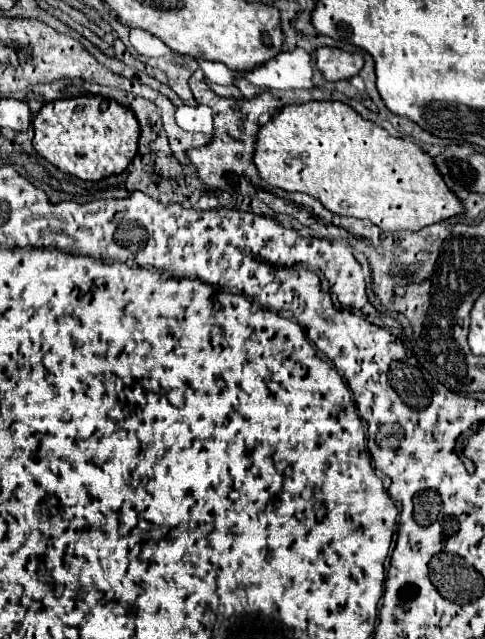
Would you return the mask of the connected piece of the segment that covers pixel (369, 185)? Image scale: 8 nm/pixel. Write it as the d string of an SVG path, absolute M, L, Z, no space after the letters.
M306 102L278 110L258 132L254 164L268 184L286 192L304 192L338 216L364 218L382 230L416 232L456 214L464 214L464 204L446 186L432 158L416 142L390 136L384 128L364 120L344 102Z

